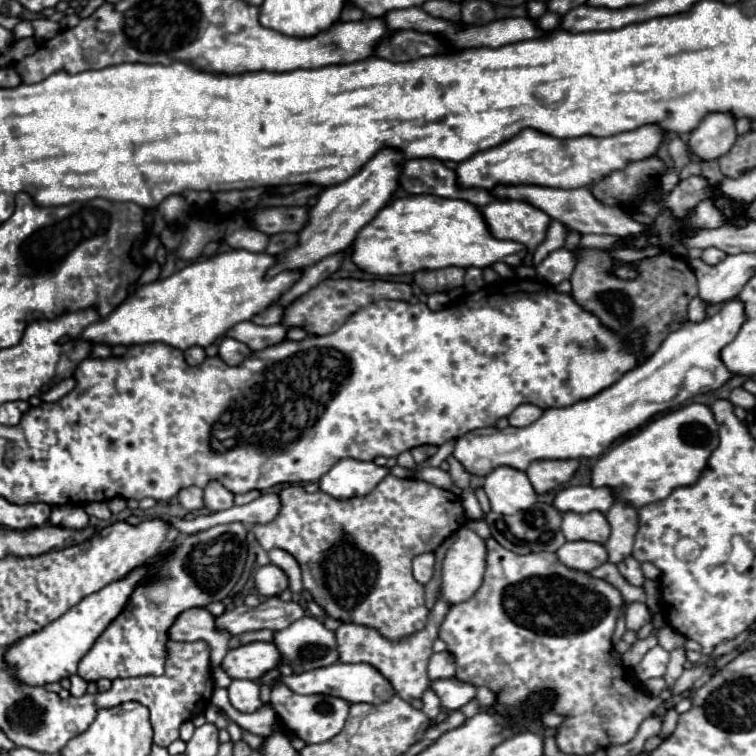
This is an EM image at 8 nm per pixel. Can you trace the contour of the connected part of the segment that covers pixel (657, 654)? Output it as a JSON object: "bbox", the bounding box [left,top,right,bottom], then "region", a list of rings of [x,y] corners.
{"bbox":[636,646,670,680],"region":[[[654,646],[650,648],[642,662],[636,666],[636,672],[640,676],[640,680],[648,680],[648,678],[662,678],[664,672],[666,672],[666,666],[668,666],[668,658],[670,654],[662,648],[662,646]]]}

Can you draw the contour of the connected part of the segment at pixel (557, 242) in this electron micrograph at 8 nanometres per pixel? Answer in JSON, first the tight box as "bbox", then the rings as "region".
{"bbox":[532,222,566,266],"region":[[[552,222],[550,224],[546,240],[534,250],[534,256],[532,256],[532,264],[534,266],[538,266],[550,252],[554,252],[554,250],[564,246],[564,232],[566,232],[564,224],[560,224],[560,222]]]}

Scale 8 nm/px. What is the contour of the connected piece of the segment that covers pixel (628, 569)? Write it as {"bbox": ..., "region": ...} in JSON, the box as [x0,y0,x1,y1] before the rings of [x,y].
{"bbox":[618,556,644,586],"region":[[[628,556],[624,558],[620,564],[618,564],[618,570],[620,574],[634,586],[642,586],[644,584],[644,574],[642,574],[642,564],[634,558],[634,556]]]}

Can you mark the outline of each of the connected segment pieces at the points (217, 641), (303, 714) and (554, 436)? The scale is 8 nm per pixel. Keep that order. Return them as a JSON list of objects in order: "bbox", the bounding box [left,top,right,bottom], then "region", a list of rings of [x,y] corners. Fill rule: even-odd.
[{"bbox":[168,608,230,668],"region":[[[188,608],[180,612],[174,620],[174,624],[168,630],[170,640],[182,640],[182,642],[194,642],[204,640],[210,644],[210,666],[218,668],[222,658],[226,656],[226,644],[230,640],[228,632],[216,632],[214,628],[214,616],[206,608]]]},{"bbox":[272,682,350,744],"region":[[[280,682],[272,686],[272,710],[278,714],[286,730],[294,732],[306,744],[318,744],[318,742],[326,742],[334,738],[344,728],[344,722],[348,718],[348,708],[350,704],[336,696],[322,696],[322,694],[300,696]]]},{"bbox":[454,298,744,476],"region":[[[738,298],[728,302],[712,318],[706,318],[702,322],[686,320],[678,330],[670,332],[664,338],[664,342],[658,346],[658,350],[648,360],[644,360],[644,364],[626,372],[618,382],[614,382],[612,386],[594,394],[592,398],[580,400],[580,402],[576,402],[572,406],[564,406],[564,408],[548,408],[548,410],[544,410],[540,420],[536,420],[534,424],[530,424],[526,428],[508,426],[508,428],[500,430],[500,428],[492,426],[492,428],[472,430],[472,432],[468,432],[468,436],[460,436],[456,440],[454,456],[464,464],[464,468],[470,474],[476,474],[476,476],[488,476],[488,472],[492,472],[498,466],[510,466],[516,470],[526,470],[530,466],[530,462],[544,460],[544,458],[556,458],[558,460],[558,458],[600,456],[614,440],[636,430],[638,426],[648,422],[652,416],[666,412],[670,408],[678,408],[680,404],[687,402],[696,395],[709,393],[717,390],[720,386],[724,386],[734,374],[724,366],[720,352],[726,344],[730,344],[734,340],[734,336],[742,324],[744,324],[744,304],[740,304]]]}]

